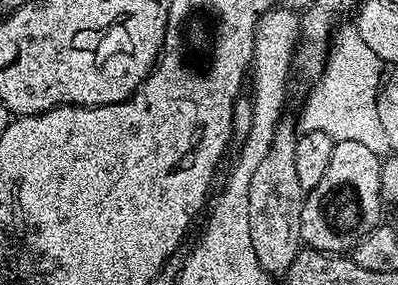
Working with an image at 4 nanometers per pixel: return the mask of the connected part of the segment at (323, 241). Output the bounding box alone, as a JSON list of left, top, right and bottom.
[300,141,382,254]

